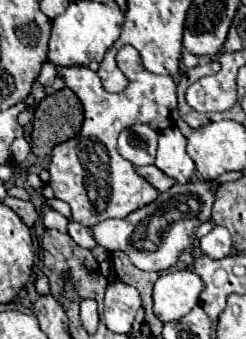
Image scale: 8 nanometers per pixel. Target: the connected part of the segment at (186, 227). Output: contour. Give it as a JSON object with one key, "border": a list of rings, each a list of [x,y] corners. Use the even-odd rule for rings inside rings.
{"border":[[[196,181],[196,183],[176,183],[172,185],[168,191],[160,193],[156,201],[152,201],[150,205],[146,205],[144,209],[132,213],[128,219],[106,219],[106,221],[100,221],[98,225],[92,225],[90,231],[94,233],[94,239],[100,247],[108,249],[110,253],[112,251],[124,251],[130,255],[130,261],[138,267],[138,269],[144,269],[144,271],[166,271],[168,267],[176,265],[178,261],[178,255],[192,243],[192,237],[194,237],[194,231],[210,219],[210,213],[212,213],[212,205],[214,205],[214,197],[216,197],[216,191],[218,191],[218,183],[216,181]]]}

